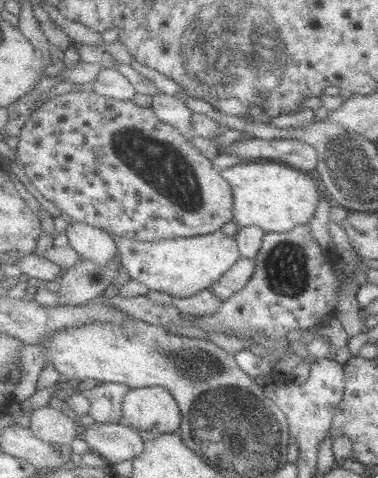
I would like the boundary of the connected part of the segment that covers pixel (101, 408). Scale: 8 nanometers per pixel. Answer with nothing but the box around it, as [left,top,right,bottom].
[83,383,130,423]

